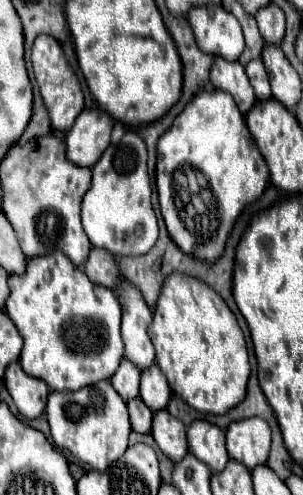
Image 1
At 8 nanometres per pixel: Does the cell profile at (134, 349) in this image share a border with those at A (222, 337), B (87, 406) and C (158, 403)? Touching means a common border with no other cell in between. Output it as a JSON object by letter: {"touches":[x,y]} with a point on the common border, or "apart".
{"A":{"touches":[150,338]},"B":"apart","C":{"touches":[148,366]}}

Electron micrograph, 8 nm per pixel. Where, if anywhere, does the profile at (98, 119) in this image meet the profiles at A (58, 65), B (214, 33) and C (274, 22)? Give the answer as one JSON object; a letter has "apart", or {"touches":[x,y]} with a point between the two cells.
{"A":{"touches":[74,121]},"B":"apart","C":"apart"}

